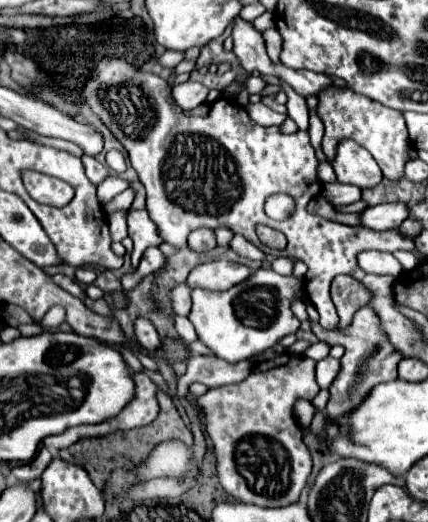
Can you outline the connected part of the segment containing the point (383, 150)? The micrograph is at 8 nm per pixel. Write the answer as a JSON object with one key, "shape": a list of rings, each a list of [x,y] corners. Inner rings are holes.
{"shape":[[[335,87],[335,89],[331,89],[331,93],[323,93],[323,97],[319,97],[317,111],[325,125],[323,153],[327,155],[329,161],[335,155],[335,145],[343,137],[351,137],[373,155],[373,159],[379,163],[379,167],[387,179],[403,177],[403,167],[409,159],[407,157],[409,135],[407,135],[407,127],[403,125],[401,111],[385,107],[359,93],[353,93],[351,89],[339,89],[339,87]]]}

